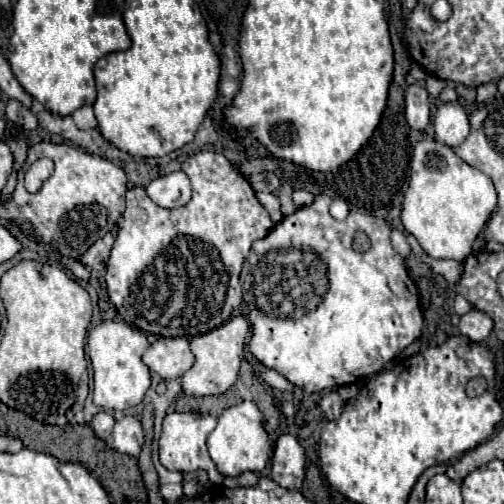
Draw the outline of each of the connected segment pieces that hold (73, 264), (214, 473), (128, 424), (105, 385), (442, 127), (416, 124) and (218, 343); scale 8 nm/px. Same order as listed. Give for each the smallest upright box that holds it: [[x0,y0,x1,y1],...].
[[60,256,90,282],[160,412,224,486],[112,416,144,458],[86,320,150,410],[432,102,470,148],[406,84,430,130],[180,316,250,396]]

